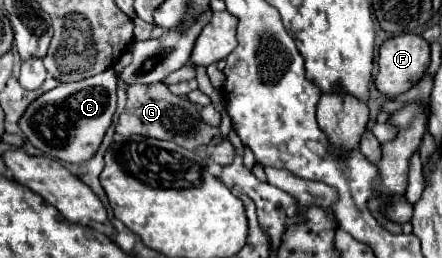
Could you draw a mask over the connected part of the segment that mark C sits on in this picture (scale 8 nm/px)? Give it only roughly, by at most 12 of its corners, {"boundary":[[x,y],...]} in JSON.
{"boundary":[[115,69],[57,85],[19,127],[65,163],[95,155],[117,105]]}

